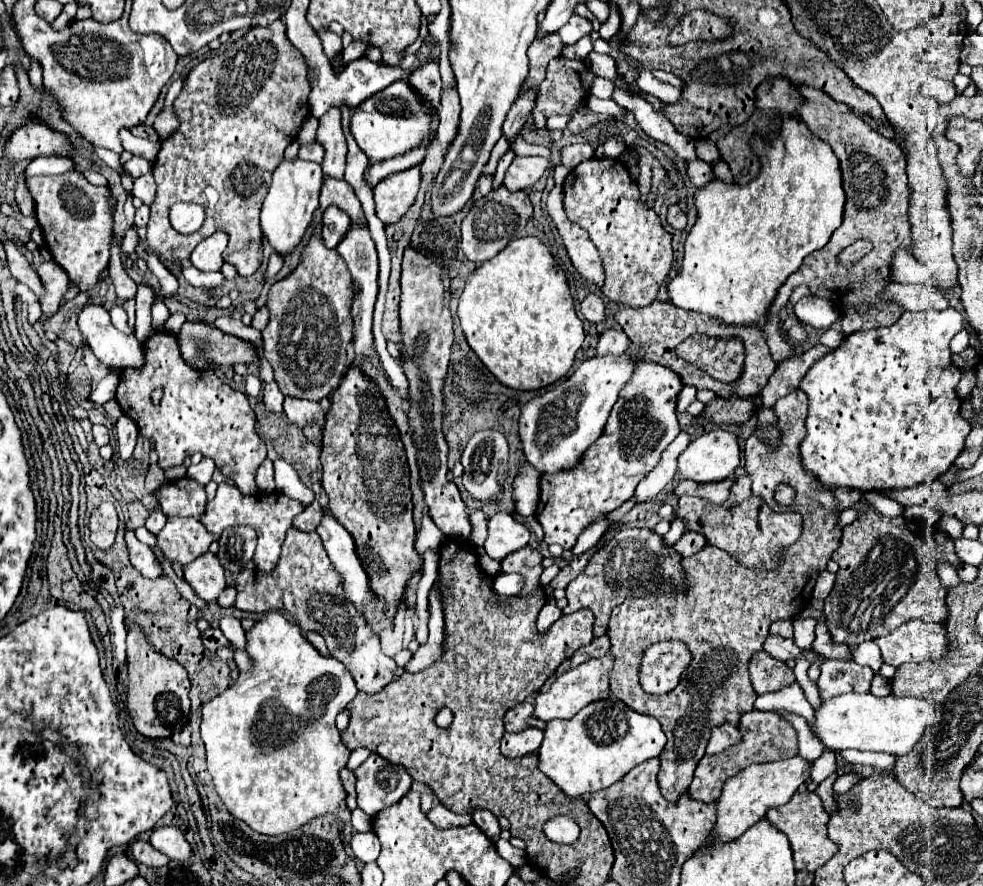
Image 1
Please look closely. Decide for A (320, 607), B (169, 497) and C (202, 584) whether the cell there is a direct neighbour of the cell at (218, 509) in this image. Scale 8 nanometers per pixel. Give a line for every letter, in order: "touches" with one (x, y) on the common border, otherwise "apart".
A: touches (277, 558)
B: touches (204, 510)
C: apart

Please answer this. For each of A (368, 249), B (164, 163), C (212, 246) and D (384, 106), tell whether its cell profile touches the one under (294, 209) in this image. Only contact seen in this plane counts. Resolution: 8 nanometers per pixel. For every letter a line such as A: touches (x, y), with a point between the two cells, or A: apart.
A: apart
B: touches (265, 198)
C: apart
D: apart

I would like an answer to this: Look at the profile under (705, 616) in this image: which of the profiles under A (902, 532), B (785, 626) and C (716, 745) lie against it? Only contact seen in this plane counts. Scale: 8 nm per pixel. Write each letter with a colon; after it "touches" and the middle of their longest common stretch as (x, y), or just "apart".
A: touches (838, 545)
B: touches (778, 619)
C: touches (712, 729)

